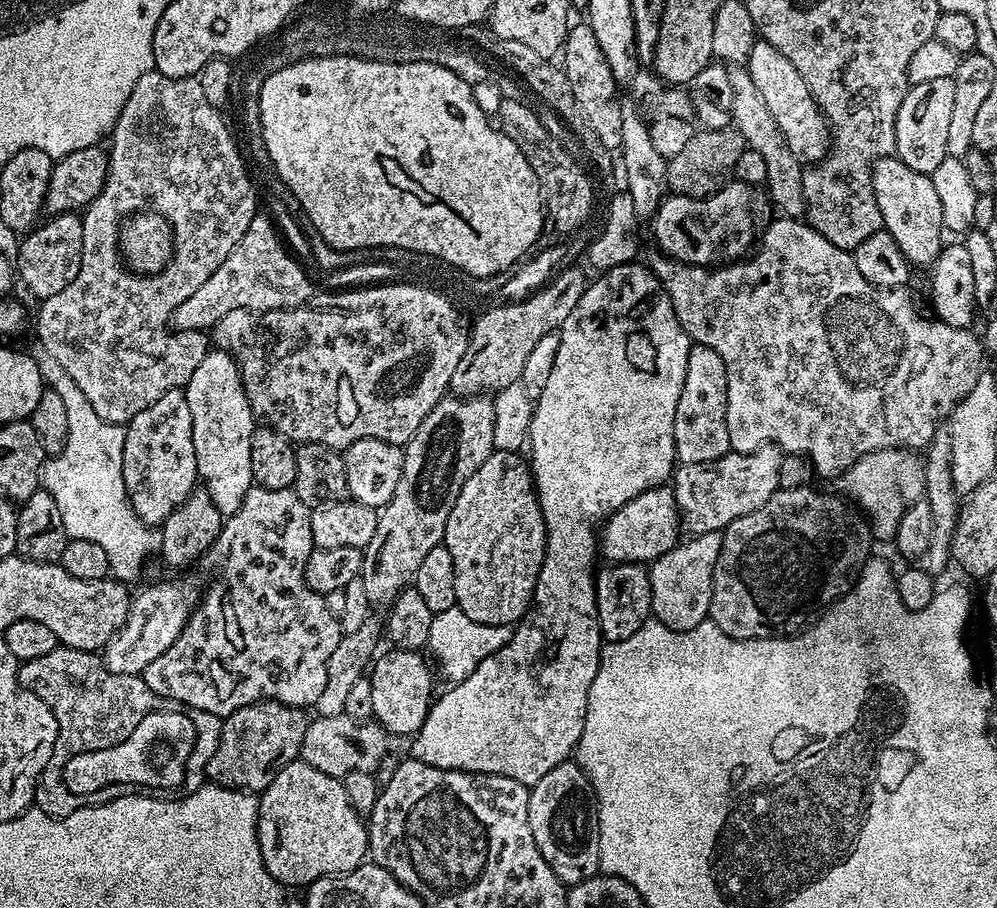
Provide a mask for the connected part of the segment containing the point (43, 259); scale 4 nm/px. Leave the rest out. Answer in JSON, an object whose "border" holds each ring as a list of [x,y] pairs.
{"border":[[[62,212],[45,219],[20,240],[14,268],[19,283],[21,280],[36,295],[35,299],[42,301],[50,298],[50,294],[58,294],[58,290],[66,290],[66,286],[74,282],[74,274],[78,274],[81,262],[82,219],[76,212]]]}

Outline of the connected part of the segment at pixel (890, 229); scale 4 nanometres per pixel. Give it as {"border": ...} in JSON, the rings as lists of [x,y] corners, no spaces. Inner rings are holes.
{"border":[[[895,155],[875,161],[872,169],[878,208],[884,219],[883,231],[898,242],[898,253],[909,265],[931,266],[946,243],[942,222],[942,202],[934,190],[934,182],[927,172],[910,170]]]}

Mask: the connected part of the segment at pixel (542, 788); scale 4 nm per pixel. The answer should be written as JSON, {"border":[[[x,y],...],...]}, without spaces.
{"border":[[[579,763],[554,766],[546,778],[531,785],[528,794],[530,834],[546,858],[550,870],[566,885],[581,884],[600,872],[598,838],[600,824],[596,821],[596,801],[592,784]]]}

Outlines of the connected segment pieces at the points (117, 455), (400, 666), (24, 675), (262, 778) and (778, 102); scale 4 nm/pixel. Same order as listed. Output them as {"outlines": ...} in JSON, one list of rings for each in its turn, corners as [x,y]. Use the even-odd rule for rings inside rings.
{"outlines":[[[[40,350],[35,353],[36,365],[40,367],[40,373],[45,385],[50,386],[51,391],[62,397],[62,402],[66,402],[66,422],[68,423],[68,434],[66,436],[66,446],[62,454],[45,459],[44,471],[42,473],[42,488],[54,498],[58,505],[58,511],[62,514],[62,526],[66,526],[66,534],[74,540],[85,540],[95,542],[106,554],[110,562],[110,573],[115,579],[121,582],[136,580],[140,576],[140,571],[144,568],[144,563],[153,555],[159,553],[162,546],[162,534],[160,528],[143,524],[128,501],[126,486],[122,478],[122,450],[124,449],[124,429],[125,425],[111,424],[98,414],[94,414],[94,406],[86,402],[86,394],[74,386],[74,378],[58,366],[58,358],[50,358],[50,354]]],[[[388,650],[385,656],[377,655],[371,665],[368,681],[370,682],[372,705],[374,705],[372,720],[393,737],[411,738],[415,736],[422,722],[426,722],[426,714],[432,706],[434,699],[433,669],[429,661],[427,659],[424,661],[422,657],[420,652]]],[[[57,646],[57,647],[56,647],[56,648],[55,648],[55,649],[54,649],[54,650],[50,650],[50,654],[45,654],[45,655],[44,655],[44,656],[43,656],[43,658],[34,658],[34,659],[33,659],[33,660],[26,660],[26,661],[23,661],[23,663],[21,663],[21,664],[20,664],[20,665],[19,665],[19,667],[17,667],[17,670],[16,670],[16,676],[17,676],[17,677],[18,677],[18,678],[19,678],[19,679],[20,679],[20,685],[22,685],[22,687],[23,687],[23,688],[25,688],[25,689],[26,689],[26,690],[30,690],[30,691],[31,691],[31,692],[33,692],[33,693],[34,693],[34,694],[38,694],[38,698],[42,698],[42,702],[46,702],[46,706],[50,706],[50,710],[51,710],[51,711],[52,711],[52,713],[53,713],[53,714],[54,714],[54,718],[55,718],[55,719],[56,719],[56,721],[57,721],[57,722],[58,722],[58,738],[57,738],[57,739],[56,739],[56,741],[55,741],[55,742],[54,742],[54,750],[53,750],[53,751],[52,751],[52,753],[51,753],[51,754],[50,754],[50,762],[46,762],[46,770],[42,770],[42,774],[41,774],[41,775],[40,775],[40,780],[39,780],[39,782],[38,782],[38,783],[37,783],[37,784],[36,784],[36,799],[35,799],[35,801],[34,801],[34,804],[35,804],[35,807],[37,807],[37,808],[40,808],[40,809],[42,809],[42,810],[43,810],[43,811],[44,811],[44,812],[45,812],[45,813],[46,813],[46,815],[47,815],[47,816],[55,816],[55,817],[57,817],[57,818],[59,818],[59,817],[61,817],[61,816],[69,816],[69,815],[70,815],[70,814],[74,814],[74,810],[78,810],[78,809],[79,809],[79,808],[90,808],[90,807],[92,807],[92,805],[94,805],[94,804],[105,804],[105,803],[106,803],[106,802],[107,802],[107,801],[108,801],[108,800],[116,800],[116,799],[117,799],[117,798],[119,798],[119,797],[120,797],[120,796],[122,796],[122,790],[120,790],[120,784],[118,784],[118,778],[112,778],[112,776],[110,776],[110,774],[124,774],[124,754],[128,754],[128,740],[130,740],[130,730],[132,730],[132,728],[134,728],[134,726],[136,726],[136,724],[138,724],[138,720],[142,720],[142,716],[144,716],[144,714],[146,714],[146,712],[148,712],[148,710],[152,710],[152,708],[160,708],[160,704],[161,704],[161,702],[162,702],[162,701],[164,701],[164,697],[162,697],[162,696],[156,696],[156,695],[154,695],[154,693],[152,693],[152,691],[150,691],[150,690],[149,690],[149,688],[148,688],[148,687],[147,687],[147,686],[146,686],[146,682],[145,682],[145,681],[144,681],[144,677],[143,677],[143,675],[139,675],[139,676],[123,676],[123,675],[122,675],[122,674],[114,674],[114,673],[113,673],[113,672],[110,672],[110,671],[108,671],[108,669],[107,669],[107,668],[105,668],[105,666],[104,666],[104,661],[103,661],[103,659],[101,659],[101,657],[100,657],[100,656],[99,656],[99,655],[97,655],[97,653],[96,653],[96,652],[87,652],[87,651],[86,651],[86,650],[82,650],[82,649],[81,649],[81,648],[70,648],[70,647],[67,647],[67,646]],[[74,758],[76,758],[76,762],[74,762],[74,770],[76,770],[76,772],[72,772],[72,780],[74,780],[74,774],[78,774],[78,776],[80,776],[80,774],[82,774],[82,776],[86,776],[86,778],[88,778],[88,776],[110,776],[110,780],[96,780],[96,782],[108,782],[108,784],[104,784],[104,786],[102,786],[102,788],[96,788],[96,790],[84,790],[84,788],[80,788],[80,784],[78,784],[78,790],[76,790],[76,788],[70,788],[70,784],[68,784],[68,764],[70,764],[70,762],[72,762],[72,760],[74,760]]],[[[260,700],[256,704],[242,706],[242,710],[234,710],[229,716],[223,717],[220,725],[220,741],[214,750],[214,758],[210,758],[210,762],[208,763],[208,771],[206,773],[207,779],[211,781],[211,783],[222,786],[223,788],[239,788],[241,790],[247,790],[253,794],[264,792],[270,786],[270,782],[274,782],[276,775],[278,775],[289,762],[299,757],[302,738],[305,736],[306,730],[308,729],[309,719],[309,713],[305,711],[305,709],[295,708],[289,704],[280,704],[276,700]]],[[[763,38],[757,39],[746,67],[750,78],[754,78],[754,86],[758,86],[758,94],[762,94],[770,114],[774,114],[774,122],[778,122],[778,130],[782,130],[786,146],[790,146],[794,158],[798,158],[804,166],[820,163],[830,152],[830,125],[820,107],[816,105],[816,99],[808,93],[806,82],[802,82],[798,70],[794,70],[794,66],[790,66],[790,62],[786,62],[786,58],[782,58],[782,54],[778,54],[778,50],[774,50],[774,46],[767,44]]]]}

